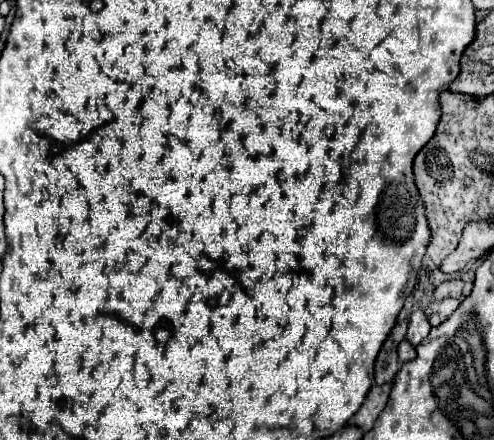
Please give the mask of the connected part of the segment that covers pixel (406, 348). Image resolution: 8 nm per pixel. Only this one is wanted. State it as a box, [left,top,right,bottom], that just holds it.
[398,340,416,364]

